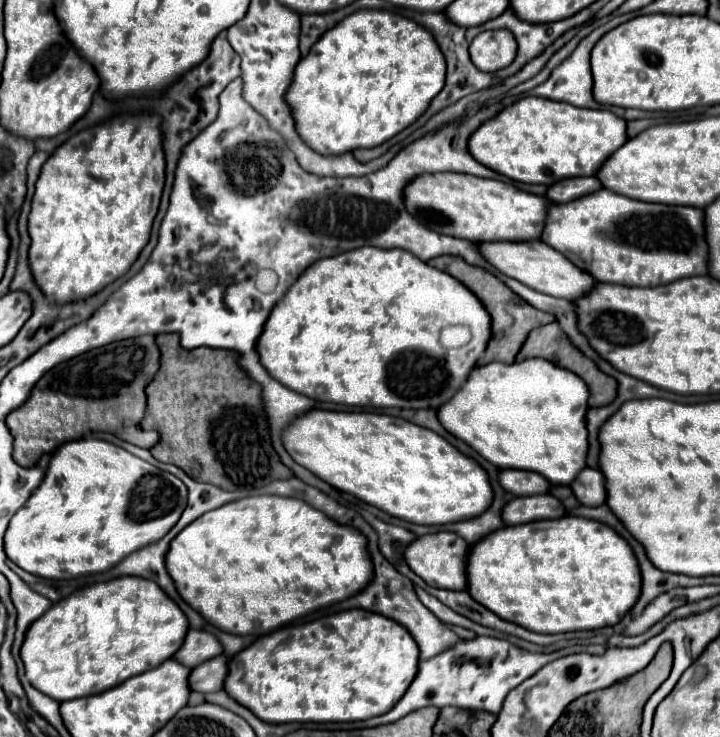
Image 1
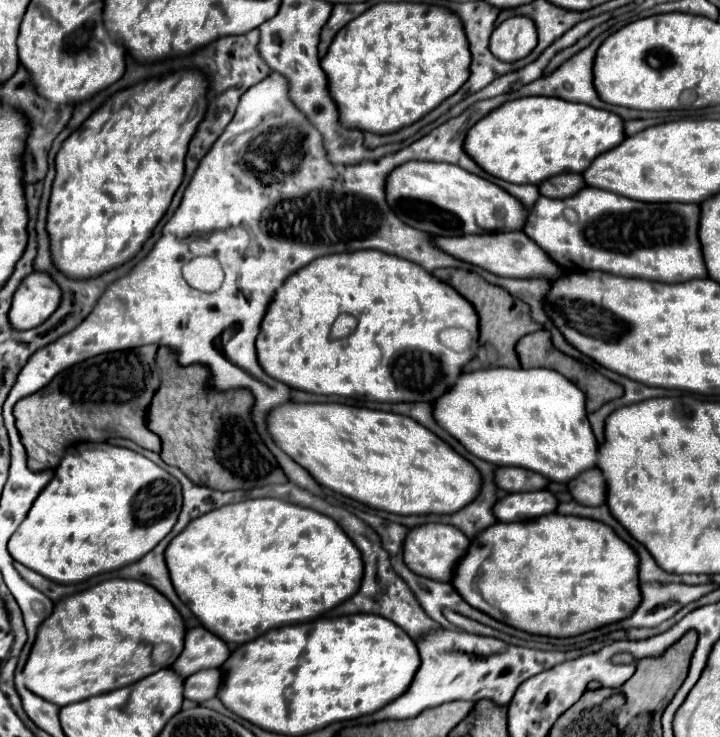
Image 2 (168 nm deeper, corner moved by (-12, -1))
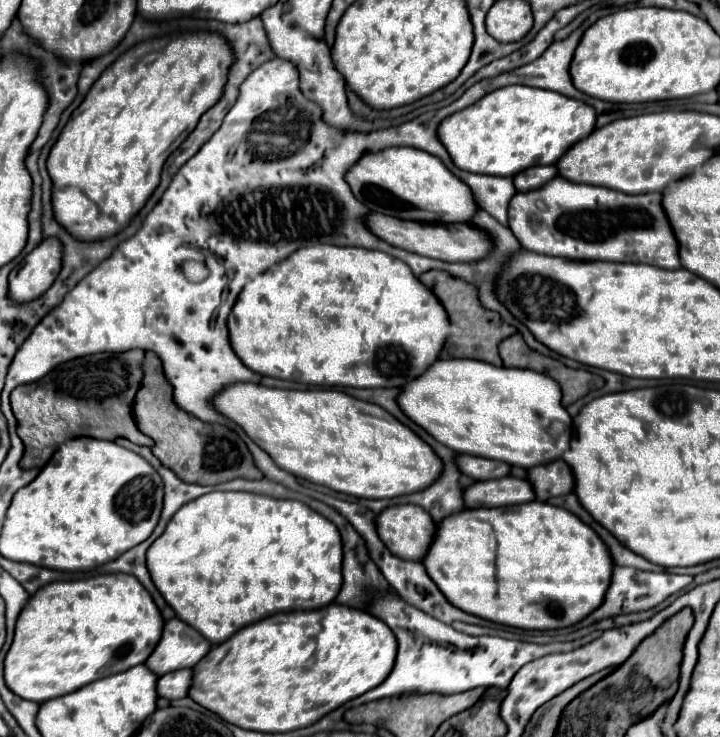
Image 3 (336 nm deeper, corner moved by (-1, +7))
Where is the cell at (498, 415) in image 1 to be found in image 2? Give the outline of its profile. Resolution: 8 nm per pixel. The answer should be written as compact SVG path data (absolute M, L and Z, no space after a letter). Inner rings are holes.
M488 368L464 372L456 384L434 402L434 420L468 452L494 466L520 466L566 484L596 464L596 438L584 410L584 394L562 374L546 368Z

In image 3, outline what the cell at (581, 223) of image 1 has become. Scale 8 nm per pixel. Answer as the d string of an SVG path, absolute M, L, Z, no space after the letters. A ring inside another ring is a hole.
M557 176L543 188L513 196L509 206L511 232L525 250L545 256L561 256L569 260L641 262L677 270L681 268L679 242L661 200L661 192L629 196L603 186L575 184ZM535 200L543 200L547 210L539 210Z

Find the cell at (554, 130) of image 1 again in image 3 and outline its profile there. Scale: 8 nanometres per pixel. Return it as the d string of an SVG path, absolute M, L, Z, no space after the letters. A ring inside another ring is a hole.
M505 86L489 92L477 104L445 118L439 128L439 140L443 140L455 166L461 170L491 176L515 176L517 172L523 172L525 168L537 164L557 164L573 144L577 144L595 130L595 122L597 122L595 108L581 100L561 96L553 90L529 86Z

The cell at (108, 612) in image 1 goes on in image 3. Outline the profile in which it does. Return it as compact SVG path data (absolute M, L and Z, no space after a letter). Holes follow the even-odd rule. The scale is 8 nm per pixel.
M99 574L85 580L53 582L33 594L19 614L15 640L5 656L5 682L17 696L41 704L57 698L55 694L65 696L99 678L119 674L137 664L143 664L159 644L161 632L161 612L135 576Z

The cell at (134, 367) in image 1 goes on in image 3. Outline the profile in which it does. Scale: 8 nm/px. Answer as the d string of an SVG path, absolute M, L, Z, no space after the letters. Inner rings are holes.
M135 348L135 350L127 350L119 354L101 352L101 354L75 358L71 362L57 366L55 370L51 370L47 376L43 376L41 380L33 384L17 386L11 392L11 408L17 418L17 434L25 444L21 468L43 468L61 442L69 438L79 438L79 436L89 436L99 440L115 440L117 436L121 436L141 446L153 446L153 440L141 434L133 420L133 400L143 380L143 368L141 368L143 354L145 354L143 350Z

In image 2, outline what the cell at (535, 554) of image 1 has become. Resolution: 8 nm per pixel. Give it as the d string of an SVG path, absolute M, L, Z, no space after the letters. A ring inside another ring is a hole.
M552 512L550 516L540 516L536 520L528 520L528 522L496 522L490 528L484 528L482 532L476 534L476 538L472 538L468 554L464 554L460 558L460 564L456 564L456 572L452 572L452 586L460 592L460 596L464 596L464 600L470 606L476 606L476 610L484 610L488 616L514 626L518 630L524 630L528 634L540 634L540 636L554 636L554 638L568 638L568 636L578 636L596 628L602 628L606 624L614 624L620 622L624 618L628 618L632 614L632 608L636 608L636 604L640 604L640 580L636 580L636 552L632 552L632 548L620 540L612 528L608 528L606 524L600 524L596 520L590 518L580 518L580 516L562 516Z

